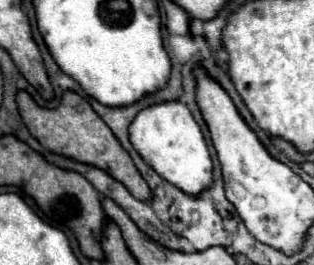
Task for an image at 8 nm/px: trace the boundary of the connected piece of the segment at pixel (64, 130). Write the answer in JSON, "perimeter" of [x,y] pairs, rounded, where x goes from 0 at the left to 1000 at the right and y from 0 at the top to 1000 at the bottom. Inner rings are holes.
{"perimeter":[[[70,340],[51,355],[51,392],[57,392],[57,423],[64,423],[83,483],[146,566],[217,589],[217,596],[268,611],[268,619],[293,619],[318,642],[338,642],[357,672],[389,687],[414,717],[414,732],[439,755],[484,747],[471,694],[452,679],[446,649],[427,634],[427,611],[414,604],[408,574],[376,543],[369,513],[350,498],[350,483],[338,483],[331,453],[242,347],[204,347],[191,400],[172,415],[127,408],[121,392],[108,392],[102,362]]]}

